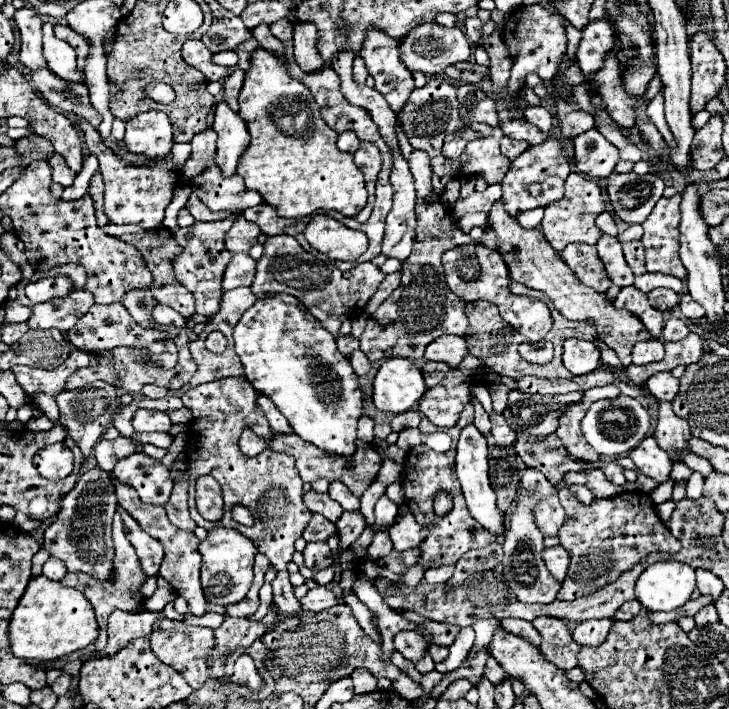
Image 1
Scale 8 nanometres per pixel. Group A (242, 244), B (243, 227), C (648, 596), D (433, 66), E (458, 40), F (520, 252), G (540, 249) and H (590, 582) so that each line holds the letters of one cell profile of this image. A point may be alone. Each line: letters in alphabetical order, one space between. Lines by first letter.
A B
C
D E
F G
H

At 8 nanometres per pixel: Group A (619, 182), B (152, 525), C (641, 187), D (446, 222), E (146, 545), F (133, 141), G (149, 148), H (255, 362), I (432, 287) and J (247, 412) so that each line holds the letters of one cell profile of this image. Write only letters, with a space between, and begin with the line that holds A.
A C
B
D I
E
F G
H
J

